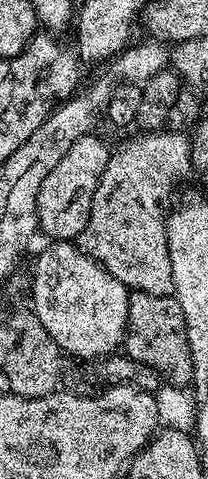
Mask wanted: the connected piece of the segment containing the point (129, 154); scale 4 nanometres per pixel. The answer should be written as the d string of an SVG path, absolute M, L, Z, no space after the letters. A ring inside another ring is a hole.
M186 132L182 133L145 133L139 137L131 137L120 149L112 152L107 161L105 171L101 175L101 183L97 183L97 191L93 191L93 207L89 211L89 223L85 223L85 231L77 238L79 249L89 255L113 279L117 279L128 290L149 295L172 296L175 292L173 283L173 267L169 263L169 243L167 242L167 213L163 209L163 201L171 197L178 181L192 176L191 139Z

